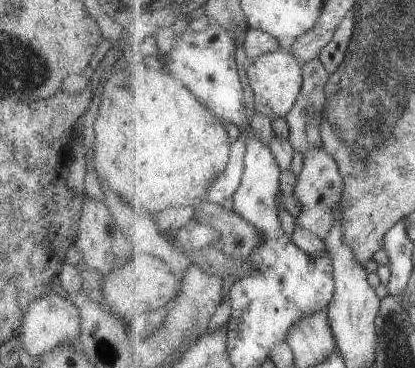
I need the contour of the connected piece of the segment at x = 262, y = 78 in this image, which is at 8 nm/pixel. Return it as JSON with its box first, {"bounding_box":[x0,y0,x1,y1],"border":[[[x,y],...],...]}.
{"bounding_box":[247,49,303,121],"border":[[[282,49],[264,54],[247,64],[247,76],[254,94],[255,110],[259,115],[264,115],[271,121],[276,118],[287,118],[295,102],[298,101],[303,86],[302,66],[290,50]]]}

